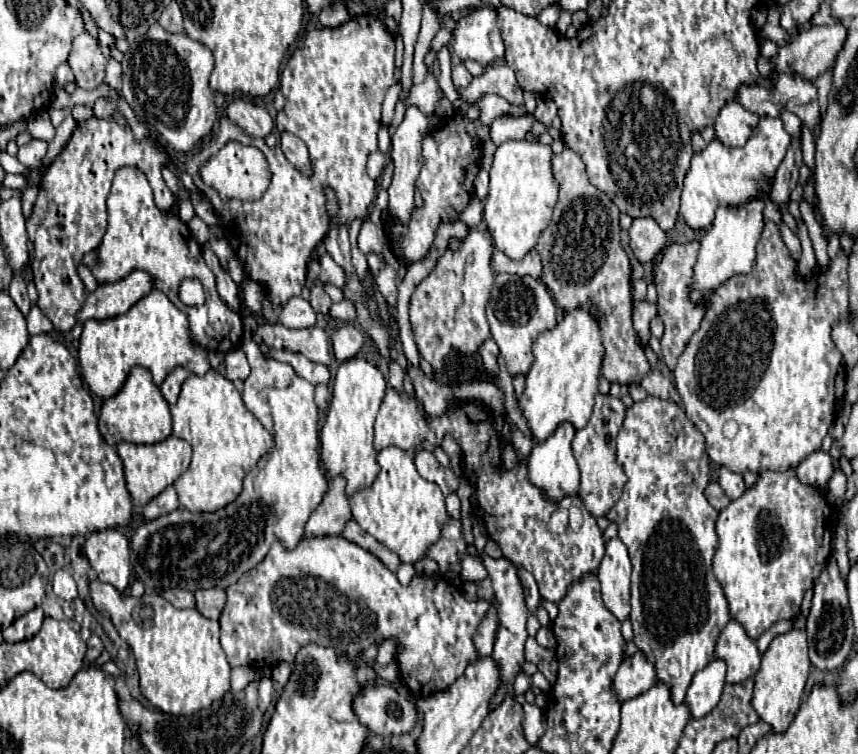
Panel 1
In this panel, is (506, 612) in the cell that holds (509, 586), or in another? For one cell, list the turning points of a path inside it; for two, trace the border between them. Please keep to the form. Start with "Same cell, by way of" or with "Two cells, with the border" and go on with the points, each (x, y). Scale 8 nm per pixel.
Same cell, by way of (508, 599)

